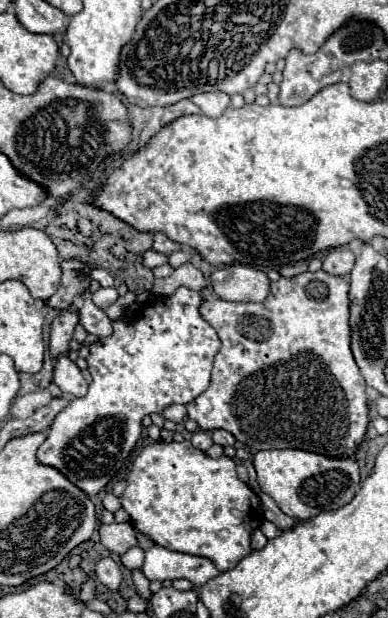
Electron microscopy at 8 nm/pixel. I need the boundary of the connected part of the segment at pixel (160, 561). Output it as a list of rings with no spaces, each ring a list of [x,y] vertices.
[[[153,545],[151,551],[145,553],[145,563],[141,569],[145,569],[143,573],[147,579],[187,579],[197,587],[205,585],[219,573],[211,559],[177,553],[159,545]]]

